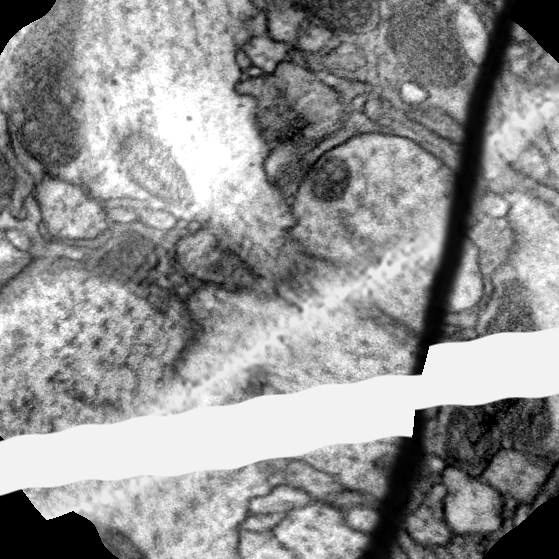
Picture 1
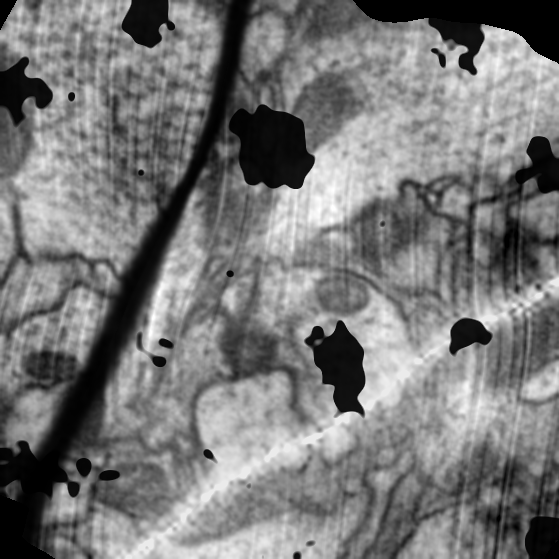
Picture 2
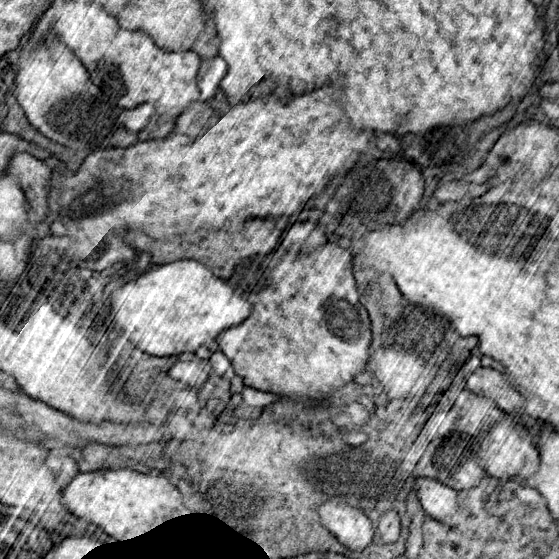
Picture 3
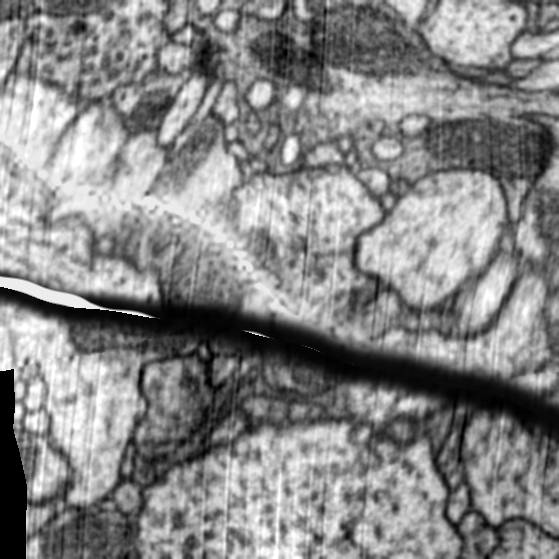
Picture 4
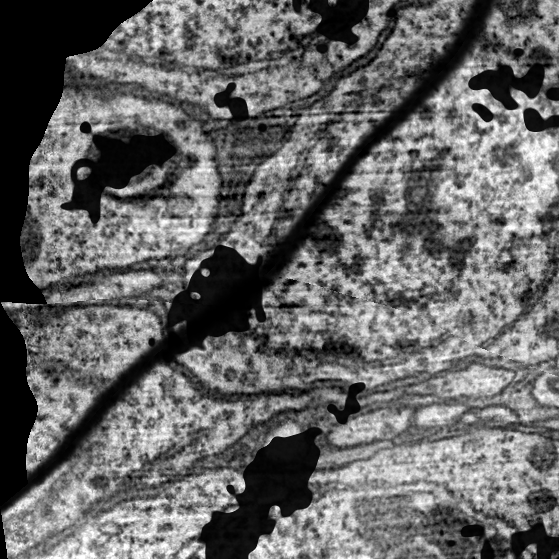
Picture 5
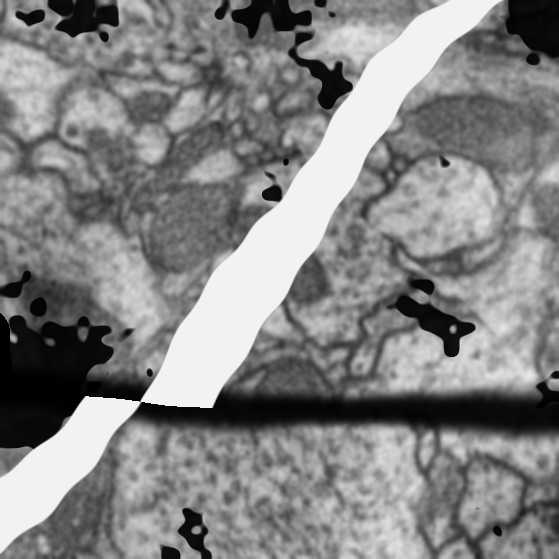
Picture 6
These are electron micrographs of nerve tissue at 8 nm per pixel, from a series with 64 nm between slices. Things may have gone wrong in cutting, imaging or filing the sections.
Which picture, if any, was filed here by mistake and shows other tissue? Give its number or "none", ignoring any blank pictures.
5

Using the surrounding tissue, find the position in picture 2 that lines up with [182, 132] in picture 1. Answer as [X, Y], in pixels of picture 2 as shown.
[349, 142]

